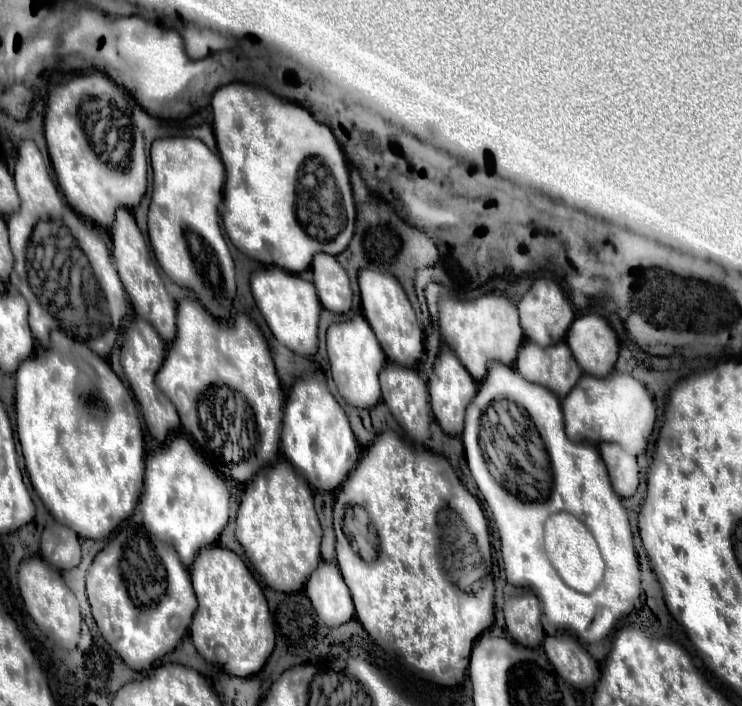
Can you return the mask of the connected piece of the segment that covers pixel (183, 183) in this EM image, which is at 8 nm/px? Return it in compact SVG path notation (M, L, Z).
M188 136L154 140L150 156L154 170L154 188L148 212L148 226L156 260L168 274L168 278L178 282L180 286L188 286L190 290L194 290L202 304L208 308L208 312L212 312L216 318L228 318L232 310L232 300L236 296L236 272L218 222L218 204L222 202L224 186L224 164L220 156L212 152L202 140Z

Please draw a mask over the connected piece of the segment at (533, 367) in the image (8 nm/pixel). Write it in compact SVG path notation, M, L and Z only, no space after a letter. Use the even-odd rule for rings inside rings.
M526 340L518 352L516 370L528 382L540 384L560 398L564 398L582 376L580 366L576 372L576 360L566 342L542 348L536 342Z

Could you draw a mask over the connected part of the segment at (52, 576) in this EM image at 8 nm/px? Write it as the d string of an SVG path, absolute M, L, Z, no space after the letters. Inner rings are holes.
M32 556L20 564L18 584L20 584L20 594L24 598L26 610L34 618L38 628L48 636L52 636L60 646L72 650L80 636L82 614L78 608L78 600L72 594L72 590L66 586L62 574L56 568L52 568L44 558Z

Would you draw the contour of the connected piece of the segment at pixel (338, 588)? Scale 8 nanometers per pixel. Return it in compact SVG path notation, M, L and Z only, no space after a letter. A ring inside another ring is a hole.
M322 560L306 582L306 594L326 626L340 626L354 616L354 602L338 564Z

